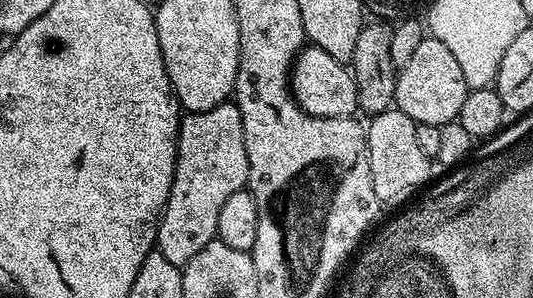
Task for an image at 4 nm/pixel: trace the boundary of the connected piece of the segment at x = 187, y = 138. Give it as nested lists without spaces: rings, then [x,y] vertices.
[[[227,100],[221,102],[216,108],[208,108],[208,112],[196,112],[195,114],[187,113],[185,117],[178,123],[178,155],[176,156],[176,168],[174,169],[174,179],[172,180],[172,188],[170,195],[166,201],[166,206],[162,209],[162,216],[158,219],[158,240],[156,243],[157,253],[164,256],[164,260],[168,260],[168,264],[179,268],[185,268],[192,260],[192,256],[196,256],[196,252],[200,252],[200,248],[204,248],[208,243],[215,241],[218,229],[216,223],[220,220],[220,208],[228,200],[228,196],[232,196],[232,192],[240,192],[247,185],[250,177],[250,169],[248,168],[248,152],[244,144],[244,128],[240,120],[240,108],[233,101]]]

